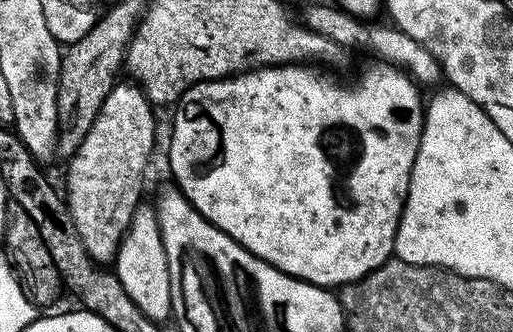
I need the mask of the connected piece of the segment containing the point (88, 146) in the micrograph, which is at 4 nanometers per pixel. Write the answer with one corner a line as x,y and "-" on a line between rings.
116,84
109,96
105,96
97,120
93,120
79,149
70,155
71,163
67,166
67,211
71,213
77,236
81,236
81,244
85,244
92,260
100,264
114,259
133,212
141,205
143,173
155,146
156,111
138,85
130,85

